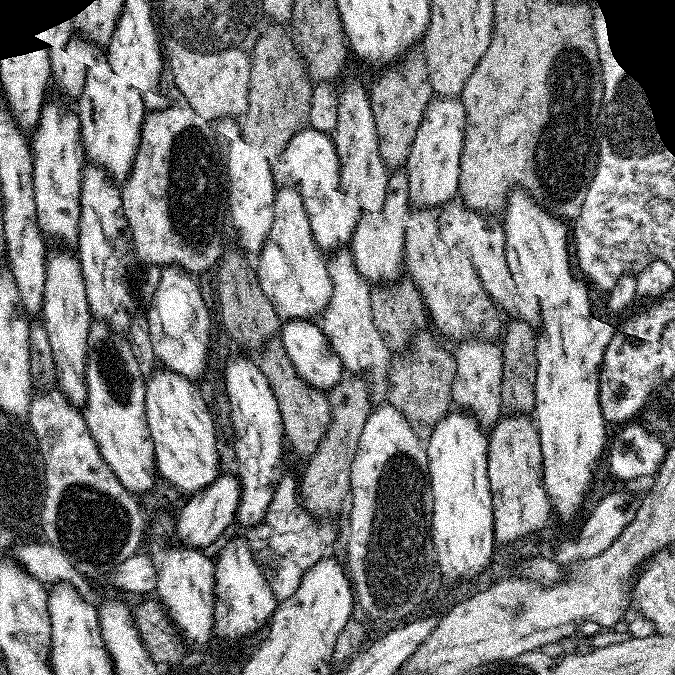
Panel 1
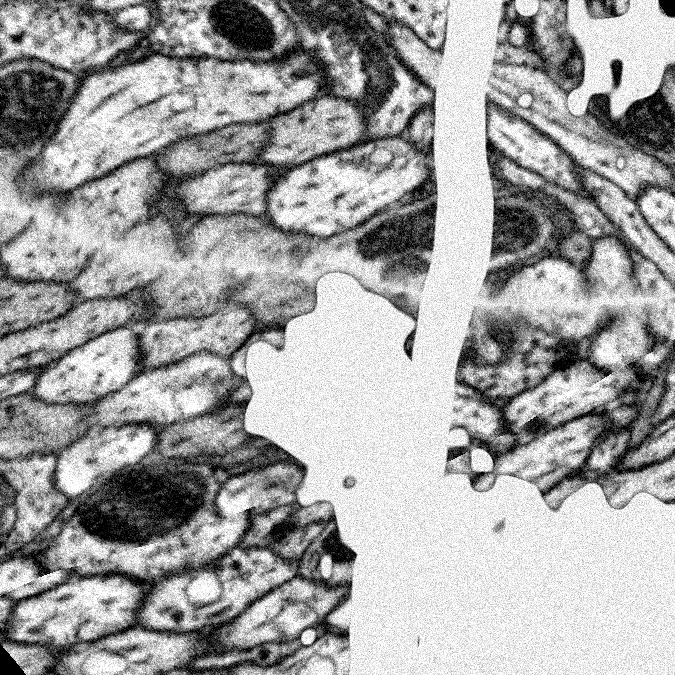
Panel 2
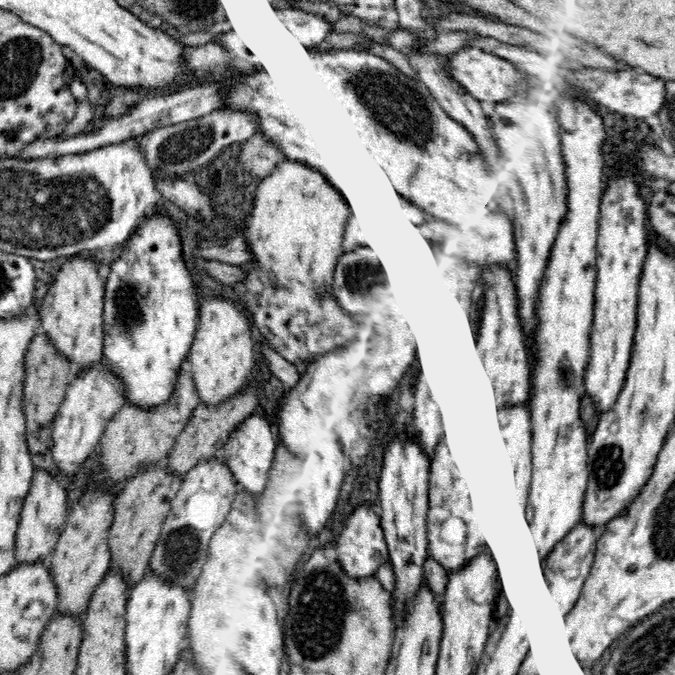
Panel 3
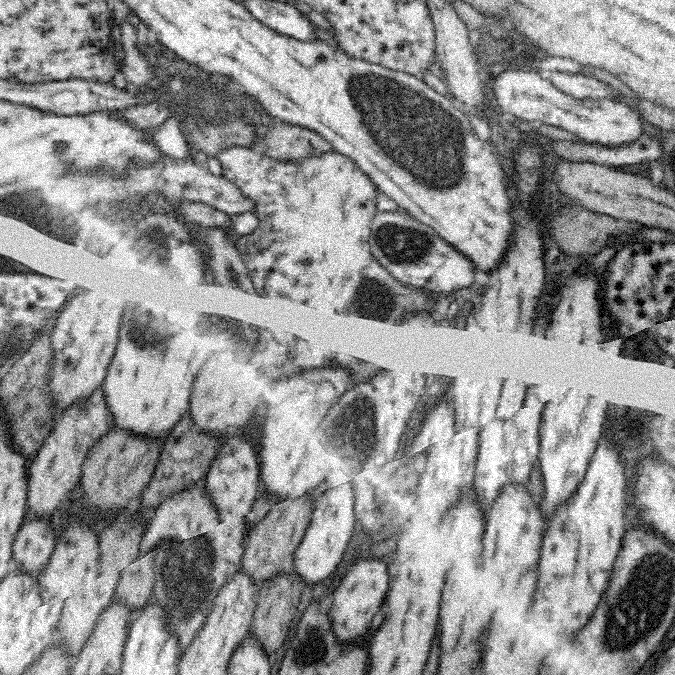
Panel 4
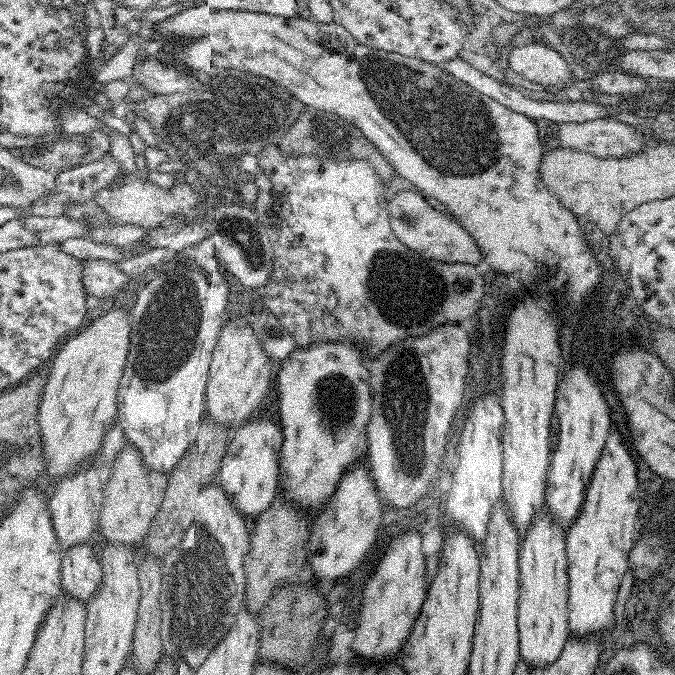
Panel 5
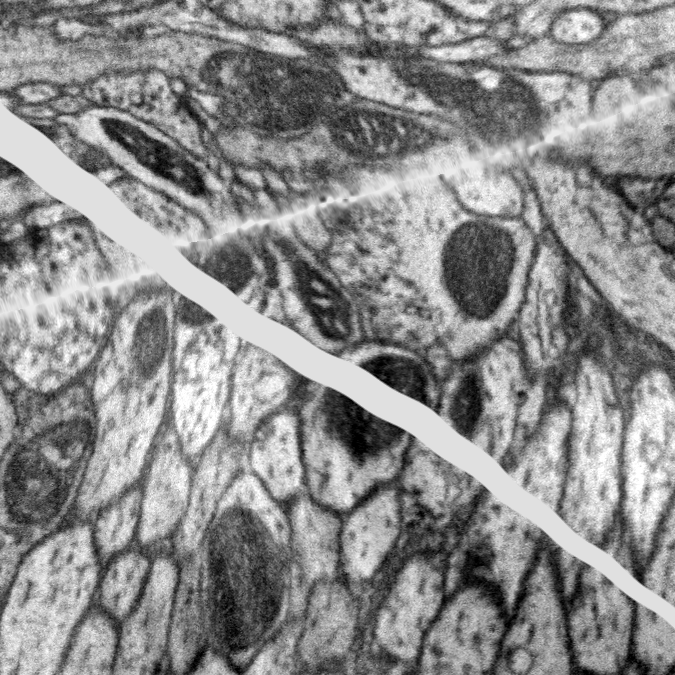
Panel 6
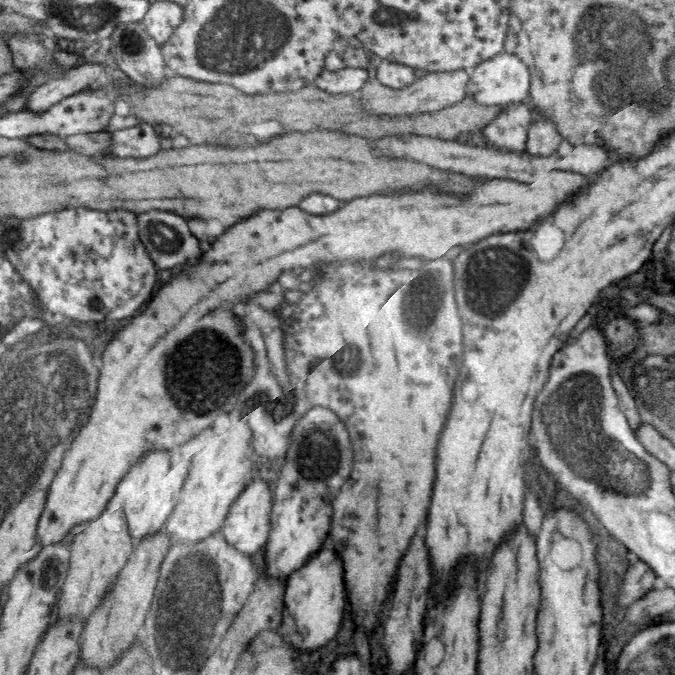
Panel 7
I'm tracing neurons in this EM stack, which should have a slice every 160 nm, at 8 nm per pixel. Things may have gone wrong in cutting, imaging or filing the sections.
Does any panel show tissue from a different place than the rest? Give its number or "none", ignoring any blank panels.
none

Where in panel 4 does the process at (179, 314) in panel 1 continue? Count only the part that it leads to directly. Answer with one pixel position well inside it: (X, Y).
(364, 589)

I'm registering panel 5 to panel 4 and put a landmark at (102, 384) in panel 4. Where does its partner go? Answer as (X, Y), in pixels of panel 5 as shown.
(121, 381)

